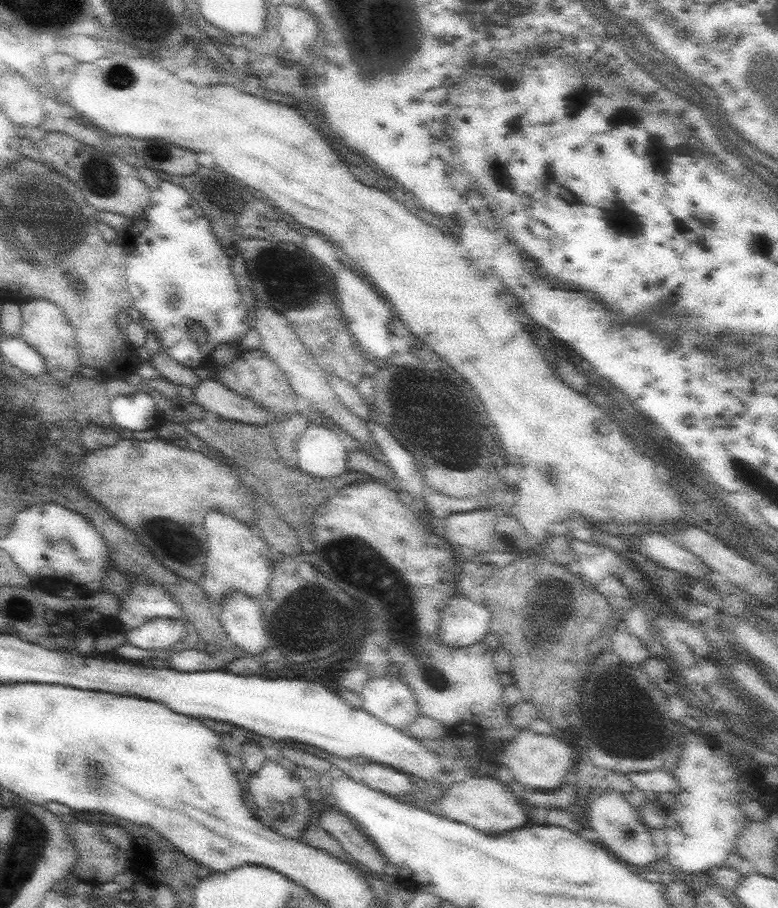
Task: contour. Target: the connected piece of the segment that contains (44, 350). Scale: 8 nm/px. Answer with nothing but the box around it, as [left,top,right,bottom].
[21,298,81,382]

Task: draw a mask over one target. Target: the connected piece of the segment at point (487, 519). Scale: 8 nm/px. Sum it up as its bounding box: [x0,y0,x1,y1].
[443,508,495,552]

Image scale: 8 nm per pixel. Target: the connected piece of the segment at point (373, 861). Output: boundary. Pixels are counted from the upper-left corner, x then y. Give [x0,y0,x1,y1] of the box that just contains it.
[315,808,389,878]

